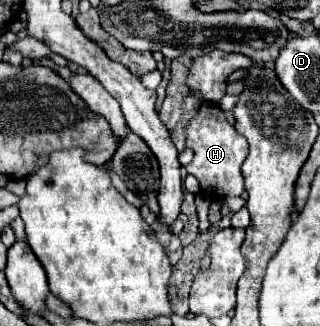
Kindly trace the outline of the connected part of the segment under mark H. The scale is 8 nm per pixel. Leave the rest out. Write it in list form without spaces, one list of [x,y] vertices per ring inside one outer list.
[[[202,104],[198,116],[186,128],[186,146],[194,152],[194,160],[186,166],[186,172],[200,180],[200,188],[208,198],[240,196],[244,192],[244,176],[240,168],[248,156],[248,142],[236,132],[216,104]]]

